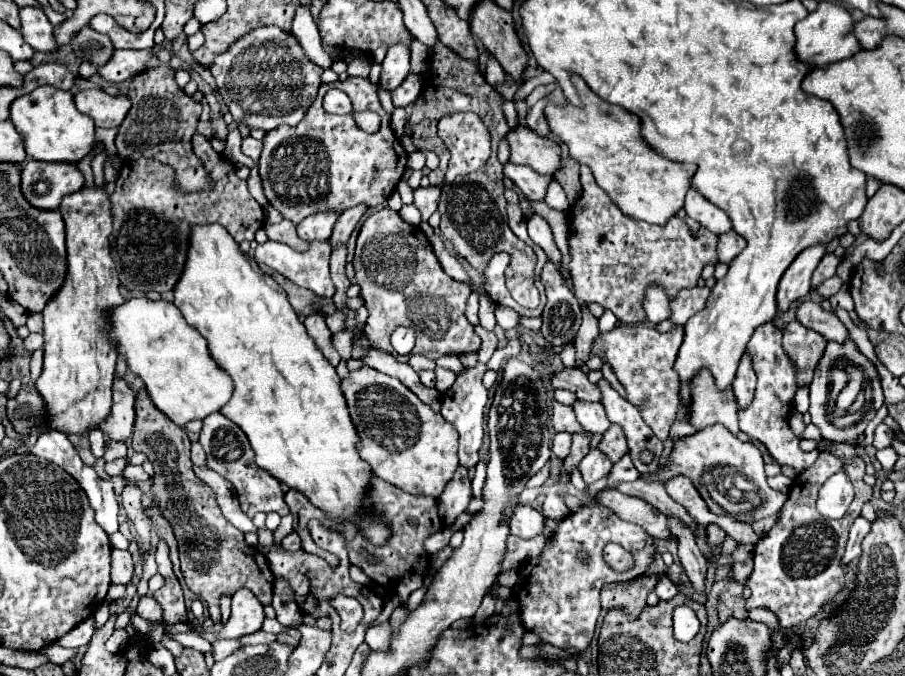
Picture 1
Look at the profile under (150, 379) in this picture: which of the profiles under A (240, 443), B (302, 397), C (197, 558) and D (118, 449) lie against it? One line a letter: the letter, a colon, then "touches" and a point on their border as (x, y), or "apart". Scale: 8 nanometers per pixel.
A: touches (211, 413)
B: touches (209, 351)
C: touches (162, 411)
D: apart

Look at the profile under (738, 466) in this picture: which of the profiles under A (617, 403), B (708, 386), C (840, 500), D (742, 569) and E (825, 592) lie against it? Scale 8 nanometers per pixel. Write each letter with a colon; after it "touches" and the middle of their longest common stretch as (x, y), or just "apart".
A: touches (649, 473)
B: touches (722, 424)
C: apart
D: apart
E: touches (784, 504)

